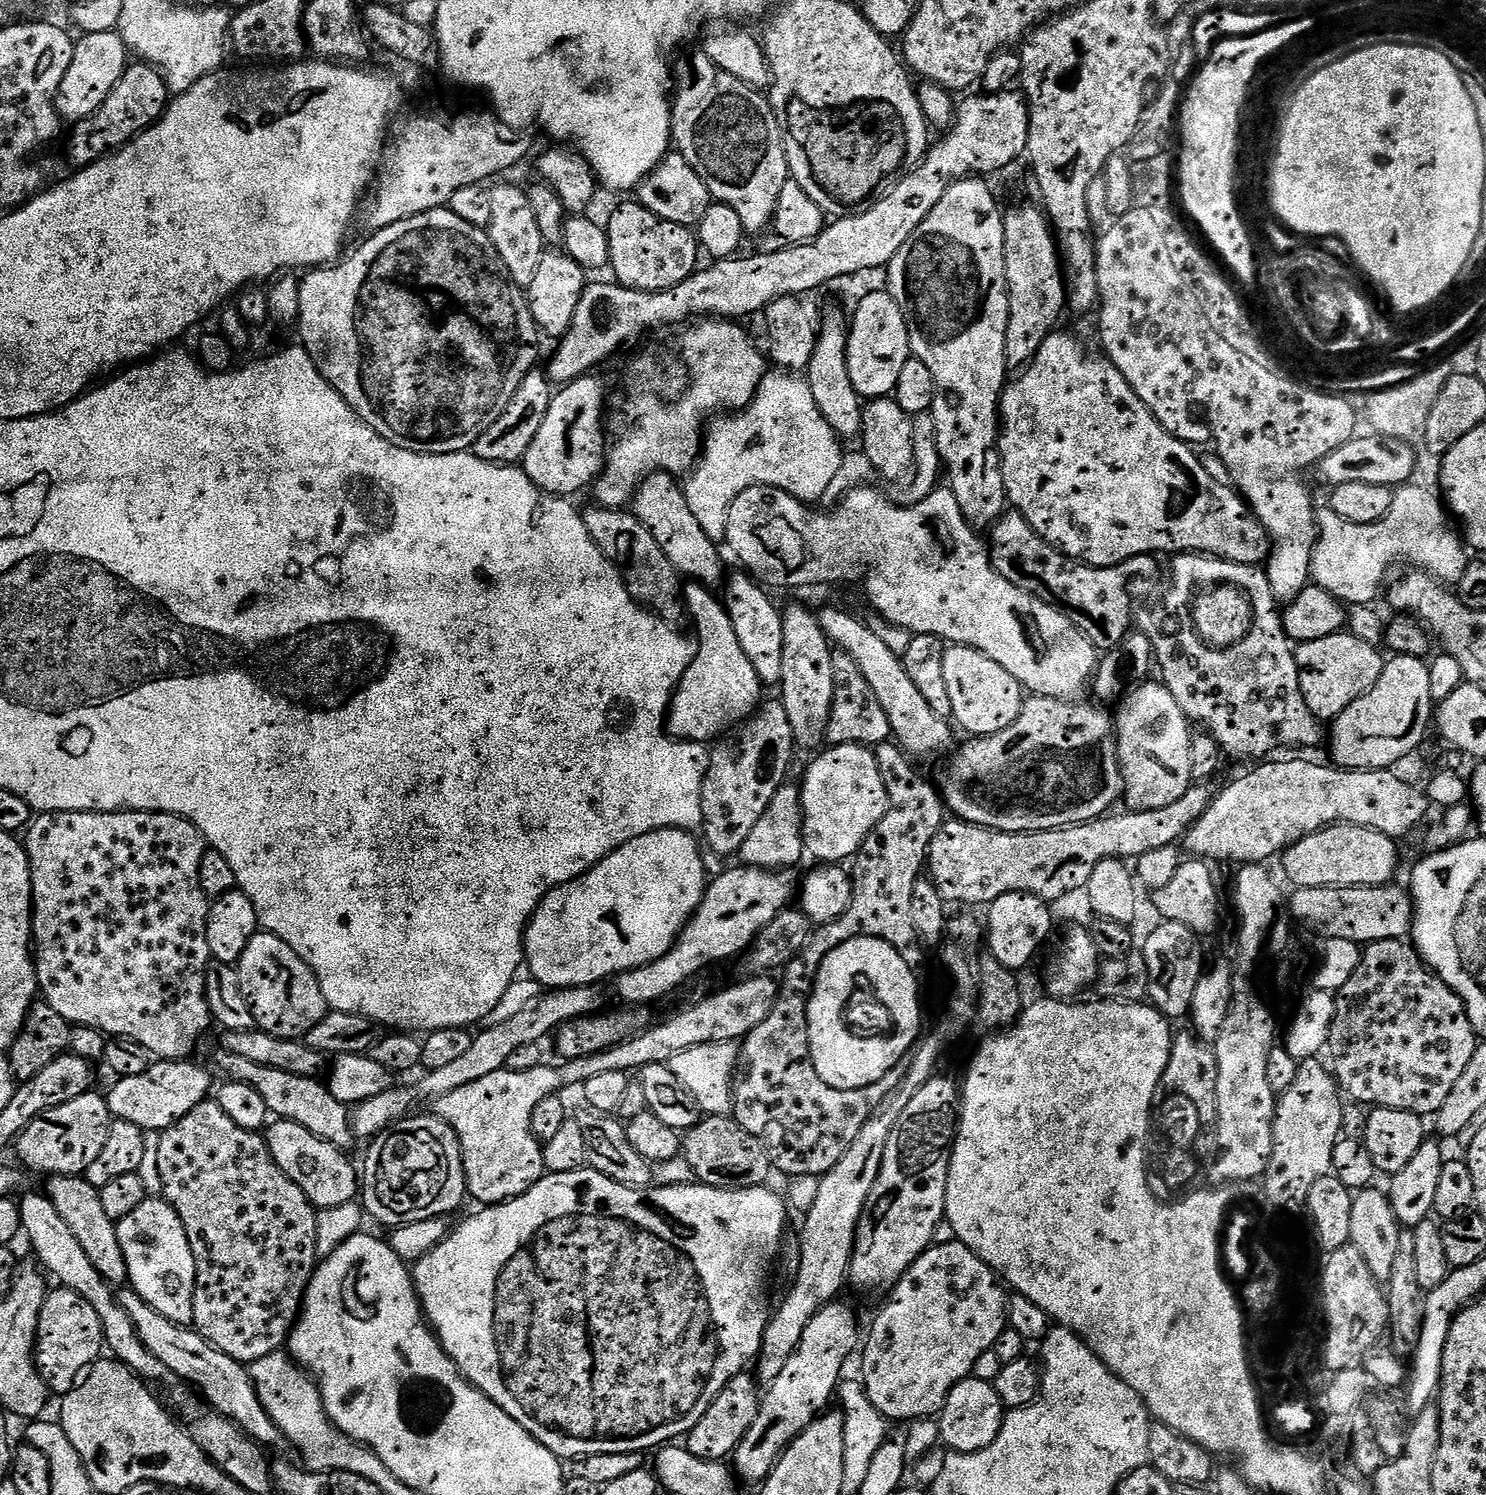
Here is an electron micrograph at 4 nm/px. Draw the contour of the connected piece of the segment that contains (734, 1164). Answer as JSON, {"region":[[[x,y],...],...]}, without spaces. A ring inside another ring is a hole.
{"region":[[[705,1115],[682,1136],[682,1154],[690,1162],[697,1181],[711,1188],[759,1188],[767,1185],[774,1165],[767,1146],[731,1115]]]}

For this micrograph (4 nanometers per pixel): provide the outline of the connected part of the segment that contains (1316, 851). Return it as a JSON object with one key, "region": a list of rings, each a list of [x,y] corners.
{"region":[[[1333,824],[1332,827],[1318,830],[1285,848],[1282,853],[1284,872],[1288,875],[1289,882],[1296,888],[1376,888],[1380,884],[1393,883],[1392,875],[1400,864],[1396,844],[1397,841],[1393,837],[1378,830],[1353,824]]]}

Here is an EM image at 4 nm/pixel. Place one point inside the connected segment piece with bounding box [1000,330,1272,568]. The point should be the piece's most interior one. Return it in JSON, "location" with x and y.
{"location":[1085,462]}

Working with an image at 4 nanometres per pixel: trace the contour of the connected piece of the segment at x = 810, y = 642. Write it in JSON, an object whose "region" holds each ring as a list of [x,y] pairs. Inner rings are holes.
{"region":[[[792,604],[783,612],[782,674],[778,685],[778,699],[790,717],[790,730],[795,747],[819,749],[825,743],[834,702],[833,645],[820,625],[815,611]]]}

